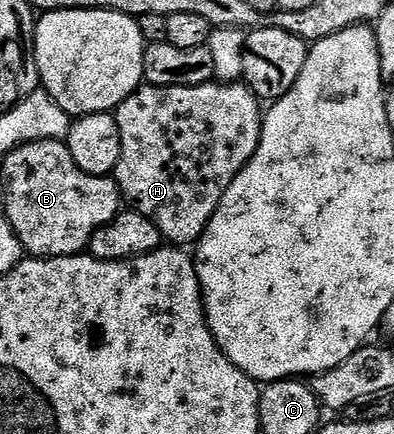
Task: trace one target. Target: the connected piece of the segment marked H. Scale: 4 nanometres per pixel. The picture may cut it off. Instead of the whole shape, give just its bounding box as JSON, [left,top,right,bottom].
[116,82,264,246]

